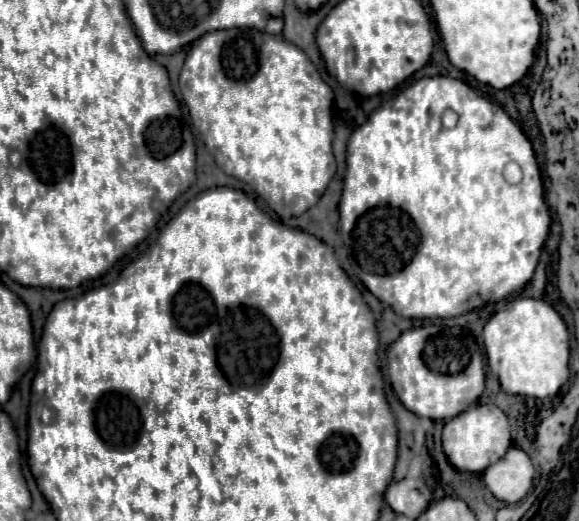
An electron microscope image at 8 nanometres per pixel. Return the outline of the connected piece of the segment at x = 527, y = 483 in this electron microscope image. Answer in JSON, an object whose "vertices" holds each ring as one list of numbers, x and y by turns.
{"vertices":[[511,448,499,462,483,472,483,480,497,500,507,504,519,502,533,486,535,468,521,448]]}

